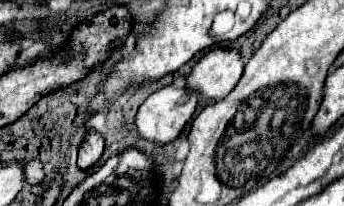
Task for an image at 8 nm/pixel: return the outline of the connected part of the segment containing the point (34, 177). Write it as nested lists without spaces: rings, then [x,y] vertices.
[[[36,159],[24,161],[24,179],[30,185],[36,185],[44,179],[44,171],[42,171],[42,163],[38,163]]]

